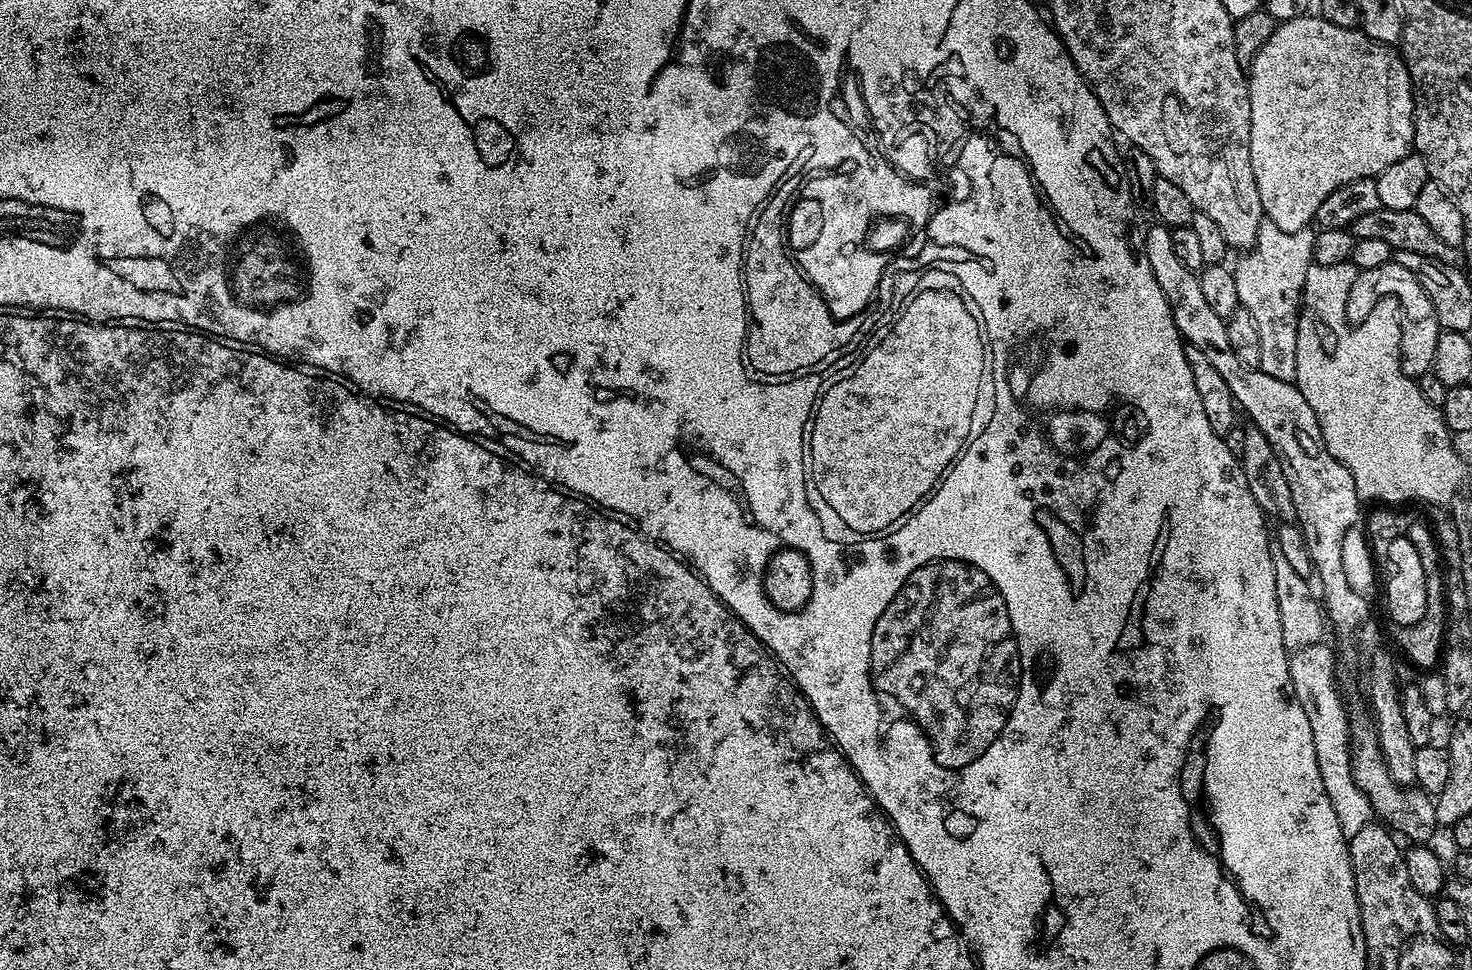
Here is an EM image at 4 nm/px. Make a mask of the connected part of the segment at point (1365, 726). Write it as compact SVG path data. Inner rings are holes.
M1367 711L1351 713L1348 725L1352 735L1352 774L1354 782L1366 794L1373 813L1380 816L1389 829L1395 830L1401 837L1409 836L1412 842L1428 842L1438 831L1436 822L1436 802L1421 788L1404 787L1390 776L1390 770L1379 748L1379 738L1376 737L1376 725L1373 717ZM1397 828L1397 829L1396 829ZM1400 832L1401 833L1400 833Z

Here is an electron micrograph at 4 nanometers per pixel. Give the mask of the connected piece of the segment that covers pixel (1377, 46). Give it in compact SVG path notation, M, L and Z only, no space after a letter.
M1305 14L1293 20L1277 23L1274 34L1270 34L1266 46L1258 50L1247 77L1250 94L1250 166L1254 166L1254 182L1258 186L1265 217L1270 222L1274 222L1278 230L1297 232L1309 227L1315 221L1318 206L1322 206L1323 200L1334 194L1338 186L1346 186L1346 182L1354 182L1358 178L1367 176L1375 178L1382 170L1386 170L1386 166L1394 166L1398 158L1409 155L1414 134L1412 117L1414 89L1412 80L1408 77L1408 67L1389 45L1372 40L1364 35L1363 31L1334 26L1334 22L1324 19L1319 14Z

